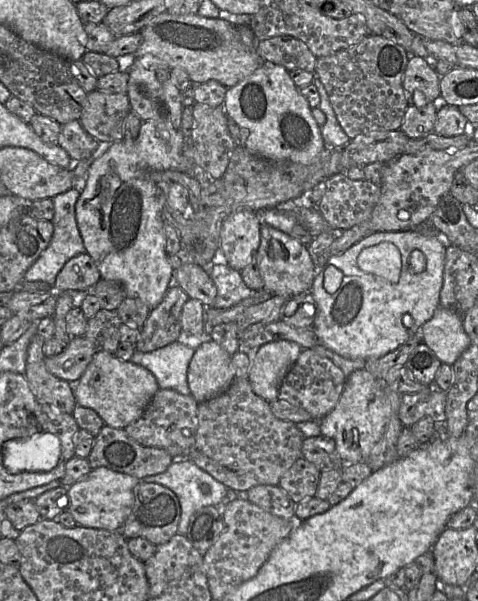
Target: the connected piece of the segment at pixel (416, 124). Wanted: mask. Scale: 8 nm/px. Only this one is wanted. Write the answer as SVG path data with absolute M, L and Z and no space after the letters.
M433 102L425 105L409 105L406 109L401 130L410 138L422 138L433 132L437 110Z

